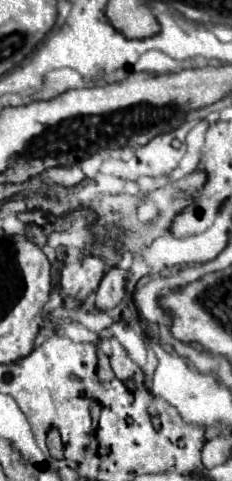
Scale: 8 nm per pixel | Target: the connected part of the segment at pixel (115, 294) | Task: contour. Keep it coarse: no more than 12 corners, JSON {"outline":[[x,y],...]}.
{"outline":[[112,268],[100,282],[94,308],[112,310],[124,298],[126,272]]}

